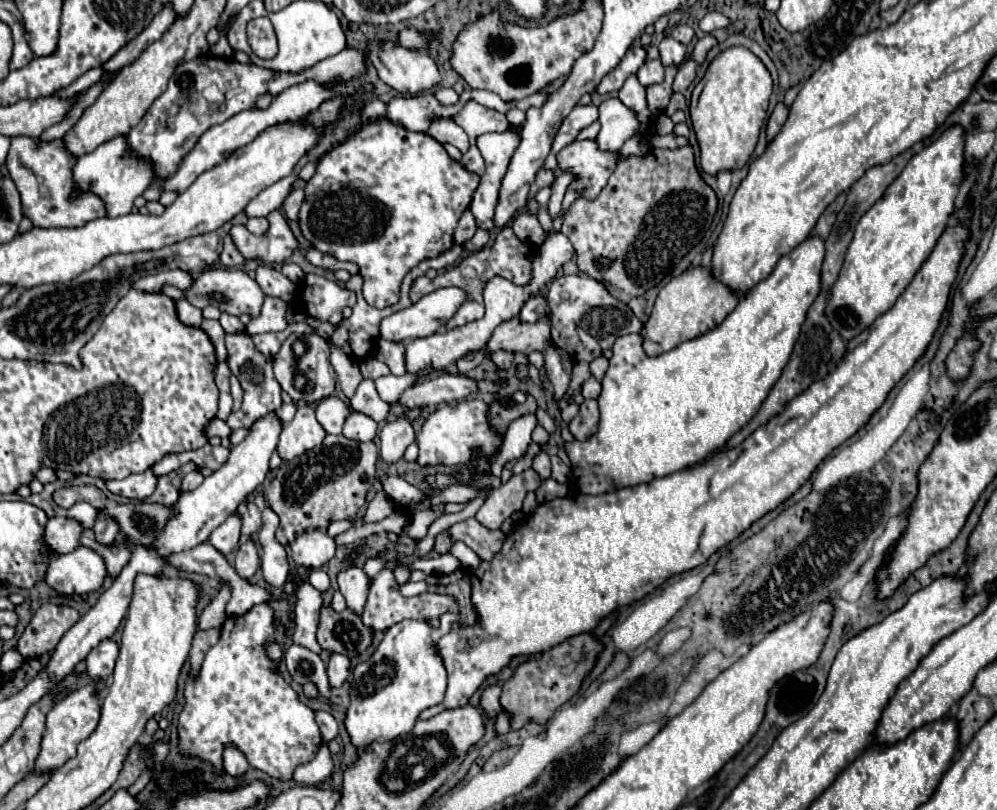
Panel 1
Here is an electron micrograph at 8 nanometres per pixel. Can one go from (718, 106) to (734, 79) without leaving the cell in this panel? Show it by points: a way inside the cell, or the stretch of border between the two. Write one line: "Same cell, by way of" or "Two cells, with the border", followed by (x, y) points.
Same cell, by way of (710, 95)

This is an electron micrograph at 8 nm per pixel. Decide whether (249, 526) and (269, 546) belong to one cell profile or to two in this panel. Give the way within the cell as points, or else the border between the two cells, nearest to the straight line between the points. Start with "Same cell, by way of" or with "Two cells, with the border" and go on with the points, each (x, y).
Two cells, with the border (251, 499), (262, 511), (263, 526), (257, 536)

